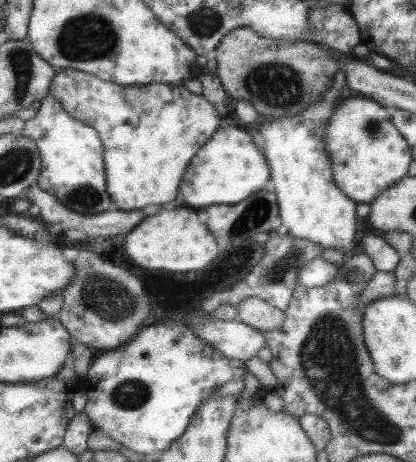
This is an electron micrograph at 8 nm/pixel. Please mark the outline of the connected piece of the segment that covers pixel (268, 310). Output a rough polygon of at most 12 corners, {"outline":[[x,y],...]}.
{"outline":[[256,297],[237,306],[238,320],[262,333],[280,328],[285,313]]}

